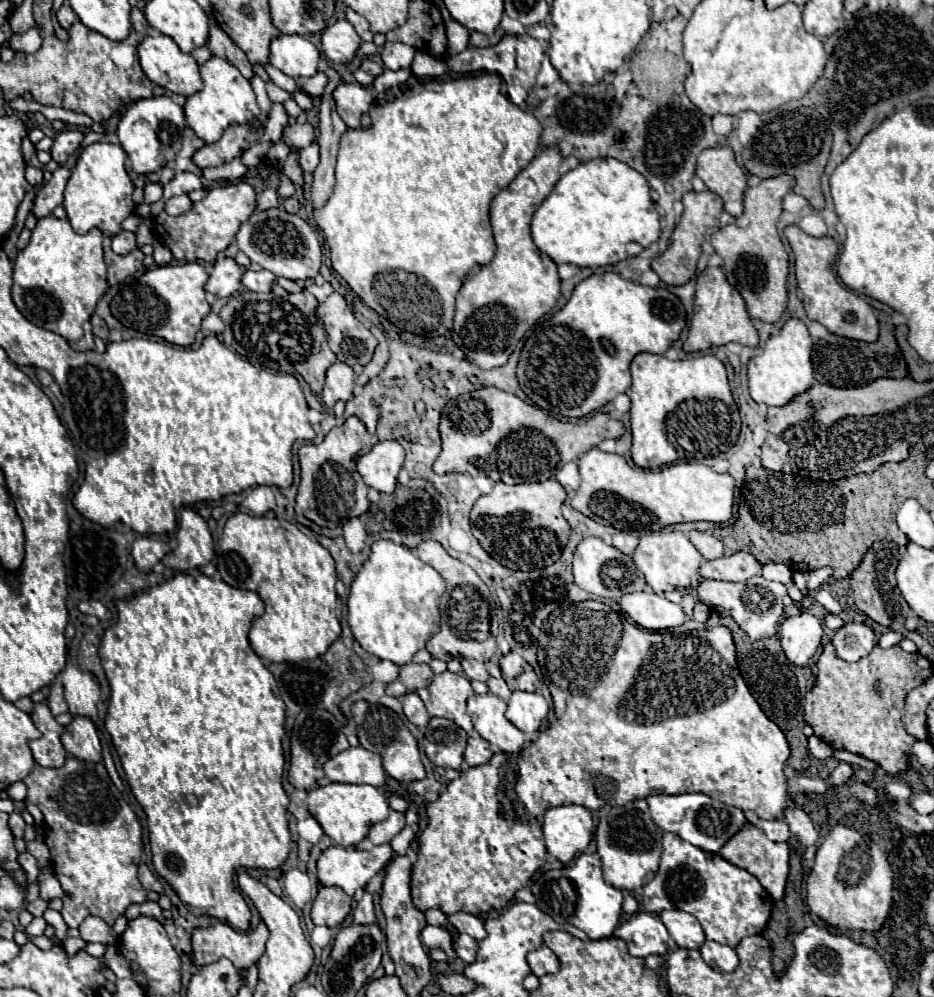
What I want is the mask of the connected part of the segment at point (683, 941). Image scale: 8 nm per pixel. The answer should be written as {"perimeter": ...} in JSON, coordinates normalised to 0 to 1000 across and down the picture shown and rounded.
{"perimeter":[[[709,914],[707,916],[709,926],[715,930],[715,936],[730,952],[749,952],[756,944],[754,934],[743,918],[737,918],[732,914]]]}

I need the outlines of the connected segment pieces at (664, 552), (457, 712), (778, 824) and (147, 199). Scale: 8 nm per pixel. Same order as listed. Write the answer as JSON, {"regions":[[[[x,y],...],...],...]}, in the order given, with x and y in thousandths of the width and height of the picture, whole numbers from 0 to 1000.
{"regions":[[[[698,533],[685,539],[685,547],[677,557],[681,569],[685,569],[692,577],[694,587],[700,593],[711,593],[715,589],[747,589],[749,585],[749,567],[754,559],[739,545],[737,537],[730,533]]],[[[475,673],[465,677],[463,685],[448,693],[458,715],[463,719],[475,719],[493,727],[499,735],[505,735],[507,727],[499,713],[499,703],[507,697],[503,683],[497,677]]],[[[807,821],[807,827],[814,829],[827,844],[844,844],[846,842],[846,834],[844,834],[844,827],[839,821],[829,821],[829,823]]],[[[158,184],[154,188],[154,204],[163,206],[163,204],[167,204],[171,200],[173,200],[173,186],[171,184]]]]}

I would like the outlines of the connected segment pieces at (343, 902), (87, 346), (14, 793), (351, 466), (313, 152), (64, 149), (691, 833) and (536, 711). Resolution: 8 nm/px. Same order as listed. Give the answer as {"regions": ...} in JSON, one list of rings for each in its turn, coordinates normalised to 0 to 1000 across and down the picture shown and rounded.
{"regions":[[[[343,890],[340,900],[334,908],[336,928],[362,930],[375,916],[377,900],[373,900],[364,890]]],[[[92,322],[90,324],[90,338],[86,340],[86,342],[79,342],[77,344],[77,348],[81,350],[81,352],[96,352],[96,350],[101,350],[101,338],[99,338],[99,326]]],[[[17,783],[15,787],[9,789],[9,797],[11,797],[15,803],[26,803],[28,795],[30,795],[30,789],[28,789],[26,783]]],[[[373,418],[368,426],[358,428],[343,446],[323,446],[321,458],[321,490],[317,496],[317,515],[325,517],[340,529],[358,531],[377,519],[394,513],[394,488],[381,472],[381,460],[398,450],[398,436],[392,432],[383,418]]],[[[334,143],[328,149],[321,149],[321,165],[328,174],[336,174],[336,170],[343,163],[343,155],[340,155],[340,143]]],[[[69,131],[64,133],[60,139],[58,139],[58,145],[56,145],[56,159],[62,163],[62,165],[69,165],[73,161],[73,157],[86,147],[86,141],[88,141],[88,133],[86,131]]],[[[754,795],[696,797],[696,799],[692,799],[692,803],[694,803],[700,825],[709,834],[724,836],[732,844],[737,844],[737,846],[741,846],[754,854],[760,854],[760,856],[769,856],[775,850],[775,846],[779,846],[779,842],[784,842],[790,834],[794,834],[803,825],[794,811],[775,807],[775,805],[754,797]]],[[[550,693],[544,703],[542,721],[561,735],[574,735],[580,727],[580,721],[587,717],[587,711],[589,709],[578,695]]]]}

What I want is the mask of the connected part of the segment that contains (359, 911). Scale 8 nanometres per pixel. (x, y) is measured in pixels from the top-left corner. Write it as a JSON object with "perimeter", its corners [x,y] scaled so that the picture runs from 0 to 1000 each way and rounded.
{"perimeter":[[[390,894],[390,900],[383,904],[383,910],[379,914],[379,926],[381,928],[398,928],[403,924],[400,920],[400,904],[394,894]]]}

